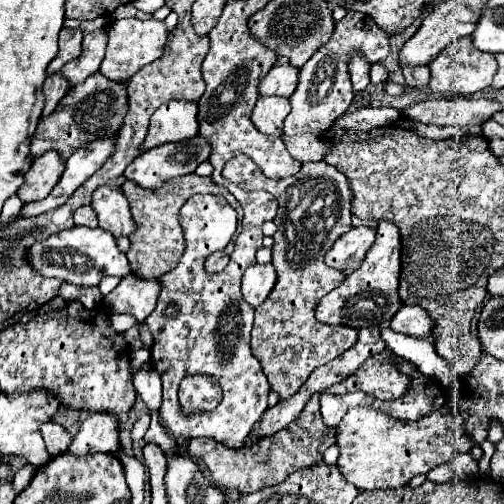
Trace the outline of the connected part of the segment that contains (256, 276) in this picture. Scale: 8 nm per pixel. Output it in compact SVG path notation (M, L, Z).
M255 264L255 266L251 266L243 274L243 282L241 282L243 300L247 304L251 304L253 308L257 308L267 298L267 294L273 290L275 278L277 276L275 276L273 264Z

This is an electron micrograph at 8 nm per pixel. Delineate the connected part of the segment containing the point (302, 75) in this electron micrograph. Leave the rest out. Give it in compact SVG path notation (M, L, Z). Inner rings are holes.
M347 12L347 16L335 24L335 32L327 44L323 44L311 60L299 70L299 84L295 92L289 96L291 112L285 118L285 134L299 136L303 132L321 136L331 128L331 124L347 112L353 102L353 92L349 84L349 54L357 52L369 62L381 62L389 54L389 38L377 22L361 12Z

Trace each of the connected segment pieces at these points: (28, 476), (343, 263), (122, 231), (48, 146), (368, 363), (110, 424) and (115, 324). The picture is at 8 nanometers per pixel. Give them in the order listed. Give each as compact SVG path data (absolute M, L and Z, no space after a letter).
M27 464L14 475L12 485L18 494L29 485L34 476L34 473L35 471L33 467L30 464Z
M353 226L347 234L343 234L327 252L325 264L349 276L357 270L375 240L375 228L369 226Z
M117 178L113 182L107 182L105 186L97 188L93 192L93 210L97 214L97 220L99 220L99 226L107 232L113 234L113 238L121 238L121 236L131 236L137 226L131 218L131 212L129 212L129 202L127 198L123 196L123 192L119 190L121 182L125 178Z
M91 74L83 84L71 88L47 118L41 118L33 138L31 138L31 156L37 158L47 150L59 150L61 160L65 162L77 148L87 146L93 140L117 138L123 128L123 120L129 112L129 98L125 82L115 82L103 74Z
M383 350L365 360L353 376L327 388L327 392L349 394L359 390L379 400L403 398L411 388L411 376L399 370L399 362L403 362L403 358L395 356L391 350Z
M93 414L89 416L77 436L73 436L69 452L73 456L87 456L87 454L115 454L119 450L119 430L115 426L115 418L109 414Z
M111 314L111 320L109 320L109 326L115 330L115 332L125 332L129 330L137 320L129 314Z

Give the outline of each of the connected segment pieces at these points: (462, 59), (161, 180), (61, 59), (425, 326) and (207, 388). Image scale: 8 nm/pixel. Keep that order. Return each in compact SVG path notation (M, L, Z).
M471 36L457 38L451 42L429 66L431 70L431 82L429 88L445 98L451 96L473 96L475 92L481 92L491 86L493 74L495 74L495 58L491 54L483 54L481 50L475 50L471 44Z
M189 138L187 142L175 142L175 144L167 144L167 146L157 146L155 150L147 150L147 154L137 156L125 170L125 178L131 182L137 182L137 186L145 188L145 190L159 190L167 180L183 176L183 174L191 174L195 172L197 164L207 160L207 144L199 142L199 138Z
M63 28L59 34L59 54L53 58L53 62L47 68L47 74L57 74L67 62L75 60L81 54L81 30L67 30Z
M403 304L403 308L399 308L397 314L391 318L389 326L395 332L401 332L413 338L427 338L429 342L433 342L435 322L431 320L431 314L417 304L415 306Z
M211 376L183 378L179 388L179 400L185 412L211 410L219 404L219 386Z

